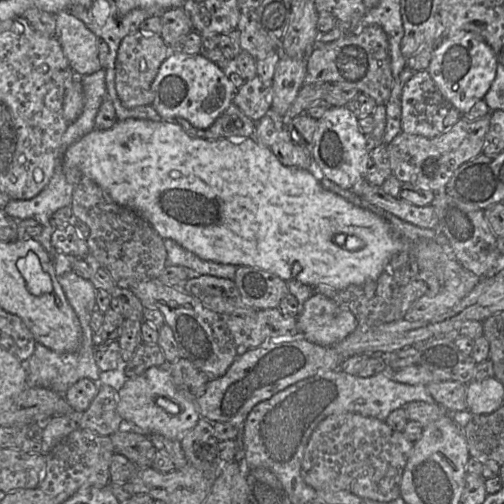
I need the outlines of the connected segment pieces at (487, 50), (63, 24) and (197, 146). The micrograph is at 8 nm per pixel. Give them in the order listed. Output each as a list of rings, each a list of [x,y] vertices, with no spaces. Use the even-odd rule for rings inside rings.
[[[458,32],[435,48],[427,71],[443,97],[464,114],[489,90],[497,63],[493,49],[477,33]]]
[[[69,11],[55,15],[56,38],[74,74],[85,76],[103,68],[98,58],[97,36]]]
[[[128,118],[118,120],[113,127],[107,130],[93,129],[80,138],[66,149],[62,164],[64,168],[78,168],[83,176],[93,180],[108,193],[114,202],[136,211],[153,226],[163,239],[174,240],[201,259],[235,266],[259,267],[279,276],[286,282],[297,280],[312,287],[329,285],[336,289],[346,288],[352,284],[363,285],[370,280],[376,281],[389,268],[391,257],[403,248],[402,238],[395,233],[382,216],[369,209],[358,207],[325,189],[309,170],[283,165],[269,148],[259,144],[254,137],[247,137],[242,142],[232,142],[228,138],[203,139],[189,135],[175,120],[151,121]],[[339,233],[361,238],[364,246],[354,251],[346,250],[333,241],[334,236]]]

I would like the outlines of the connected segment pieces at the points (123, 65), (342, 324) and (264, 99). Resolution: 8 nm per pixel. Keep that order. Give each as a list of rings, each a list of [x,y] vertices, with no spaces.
[[[135,31],[124,37],[117,51],[115,62],[115,88],[121,103],[126,108],[151,105],[154,100],[152,82],[160,65],[170,53],[163,38],[155,33]]]
[[[314,293],[302,304],[297,329],[305,339],[333,346],[358,327],[355,315],[346,307],[321,293]]]
[[[256,75],[254,78],[244,81],[243,85],[237,89],[232,102],[246,116],[258,121],[270,110],[272,101],[273,90],[271,85],[266,86],[261,78]]]

